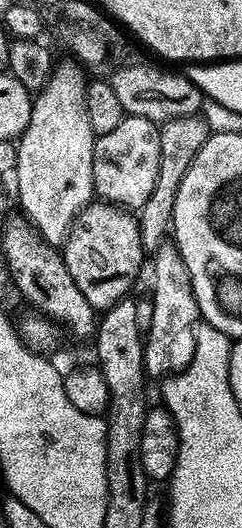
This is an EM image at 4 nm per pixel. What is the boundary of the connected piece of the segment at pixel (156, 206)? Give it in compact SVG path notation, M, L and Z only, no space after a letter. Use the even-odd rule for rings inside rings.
M202 113L185 114L159 126L161 164L157 168L157 184L152 194L149 195L149 200L145 200L145 204L137 211L144 251L153 252L163 244L171 227L173 204L177 200L177 188L181 188L181 180L185 180L185 172L189 172L189 164L193 164L197 152L201 152L205 140L213 133L213 127L203 117Z

